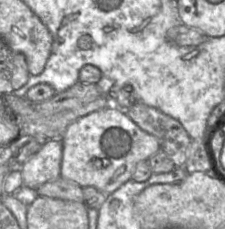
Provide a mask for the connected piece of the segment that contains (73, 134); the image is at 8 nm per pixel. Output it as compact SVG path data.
M110 105L70 124L61 138L63 154L60 176L79 186L94 187L109 195L129 181L137 164L161 150L159 140L143 131L124 110Z

